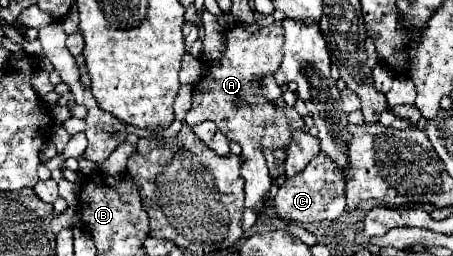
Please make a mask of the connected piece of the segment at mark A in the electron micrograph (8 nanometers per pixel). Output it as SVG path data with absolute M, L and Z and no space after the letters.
M272 24L262 28L258 34L246 32L242 26L234 26L226 34L228 48L226 54L212 66L206 68L206 76L194 86L194 102L184 122L188 126L210 120L224 132L224 136L242 146L242 158L246 160L242 166L242 176L246 180L246 208L254 210L258 218L264 216L264 196L272 186L272 176L268 172L266 160L262 156L262 148L266 146L288 146L292 140L292 130L304 128L304 120L298 116L294 108L276 108L270 100L260 94L260 84L266 74L276 72L282 62L282 44L284 44L284 28L280 24Z

